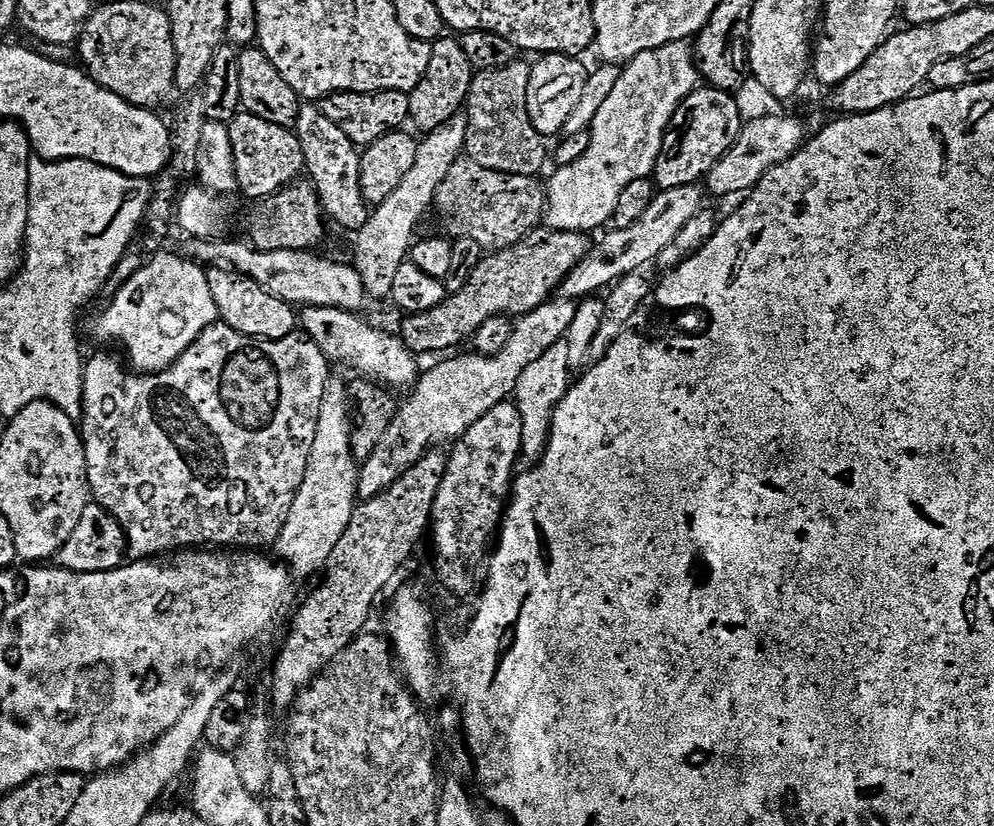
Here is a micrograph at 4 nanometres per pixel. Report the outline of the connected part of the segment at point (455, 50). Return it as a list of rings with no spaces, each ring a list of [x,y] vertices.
[[[448,39],[431,41],[430,66],[426,66],[426,74],[422,74],[422,82],[418,82],[418,86],[414,86],[414,90],[408,93],[410,102],[408,119],[411,127],[421,128],[421,133],[424,134],[446,126],[446,122],[461,115],[472,85],[474,69],[470,58],[466,58],[466,50],[462,50],[459,39]]]

